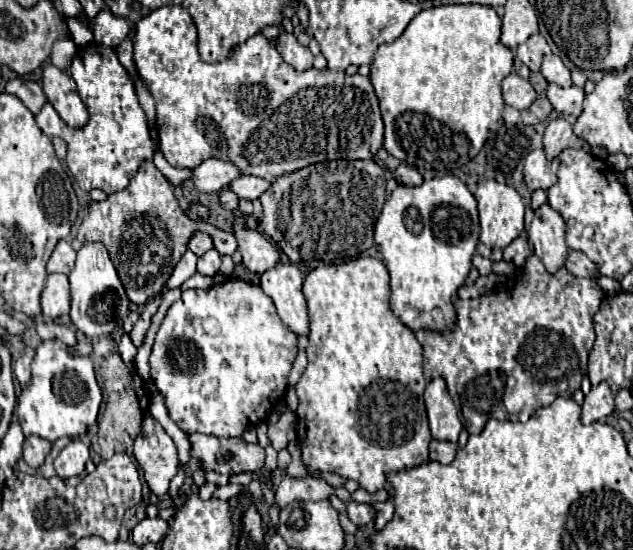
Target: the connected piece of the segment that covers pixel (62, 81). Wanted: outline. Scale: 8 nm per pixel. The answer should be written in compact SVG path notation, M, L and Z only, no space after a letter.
M46 65L42 87L48 103L56 109L56 113L68 127L84 127L84 123L88 121L88 111L76 91L74 79L66 71L60 71L54 65Z

